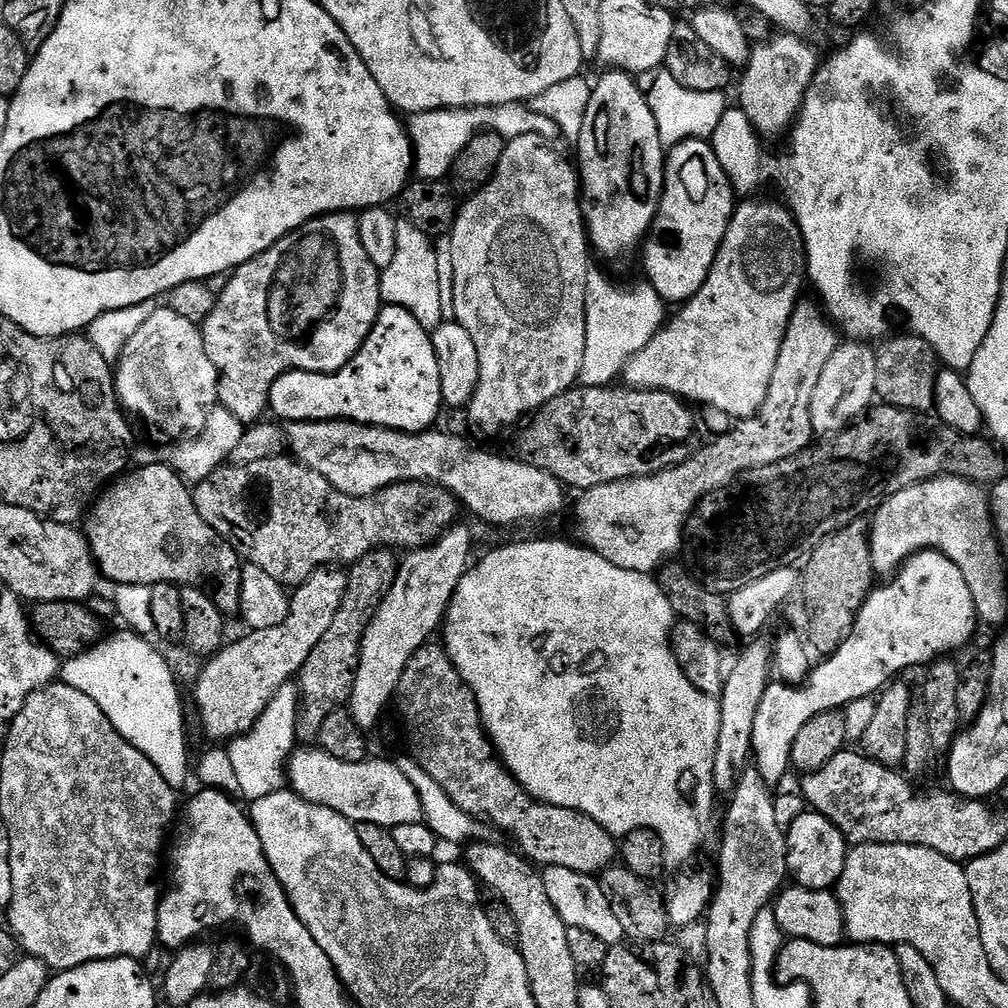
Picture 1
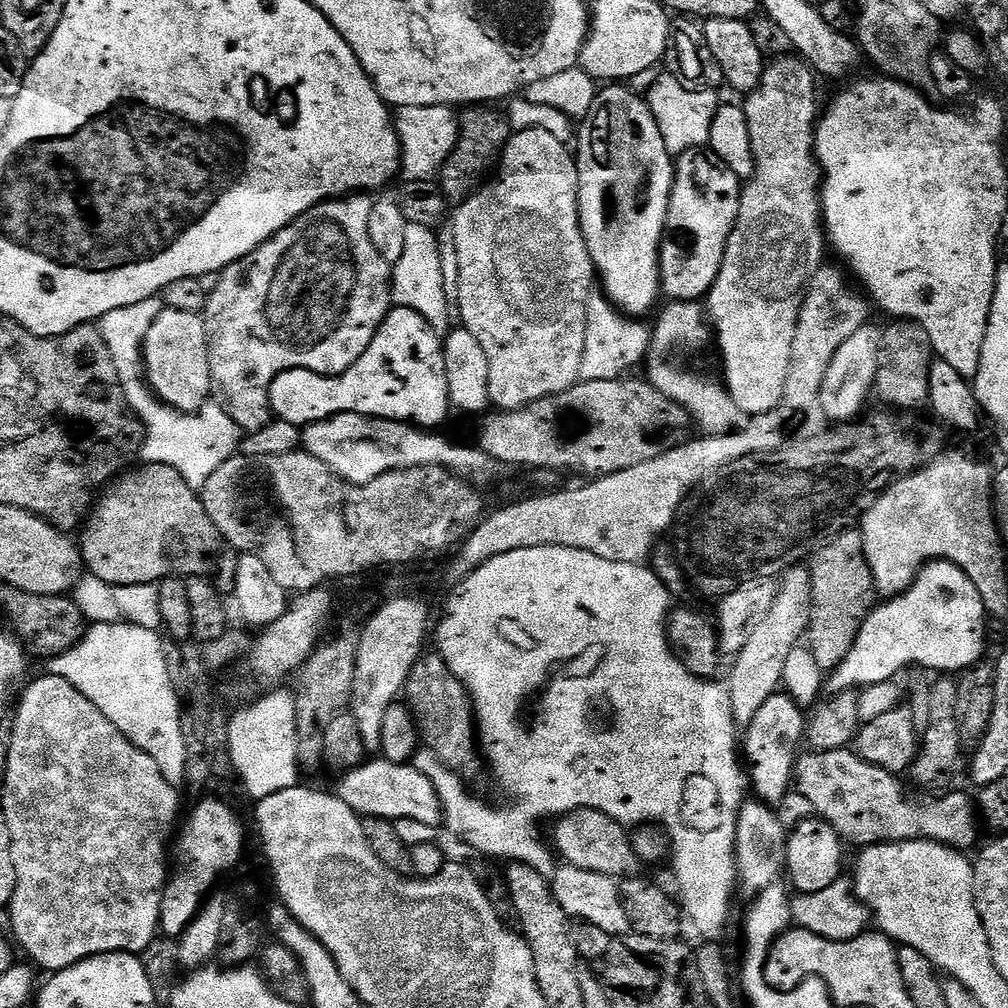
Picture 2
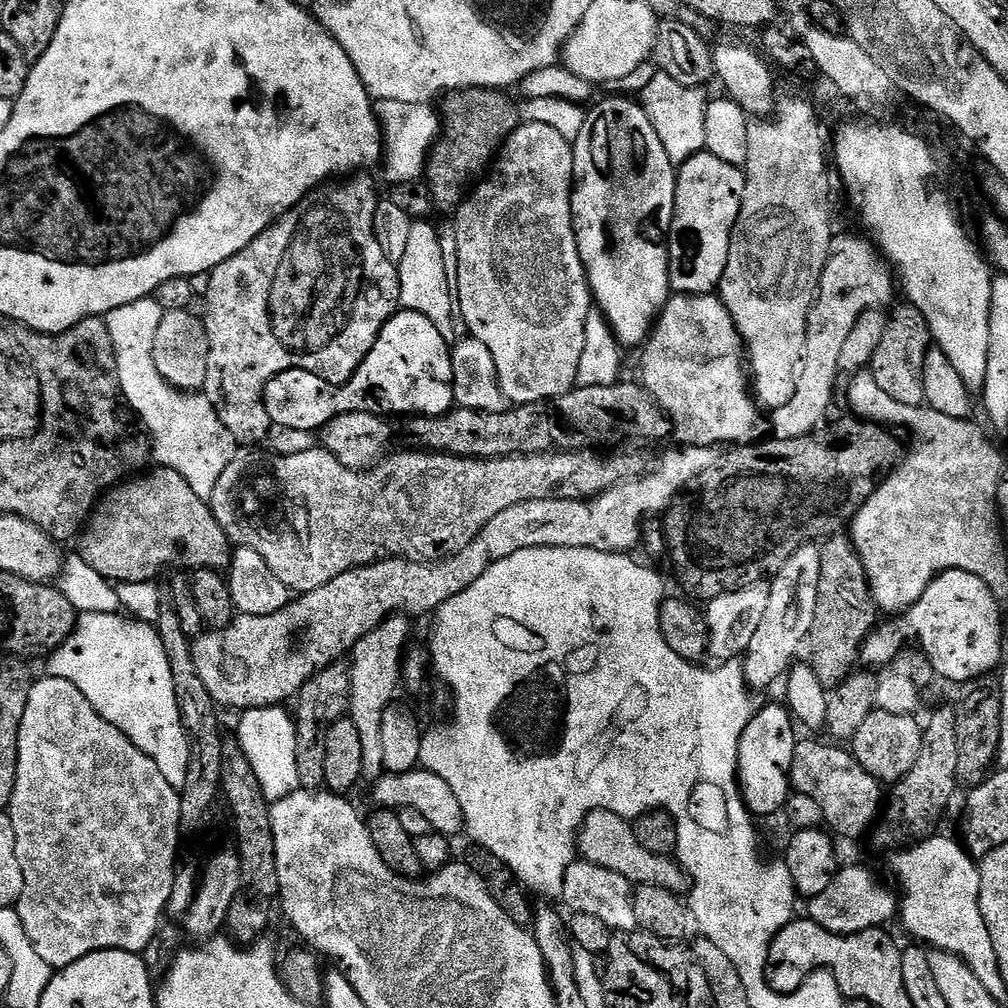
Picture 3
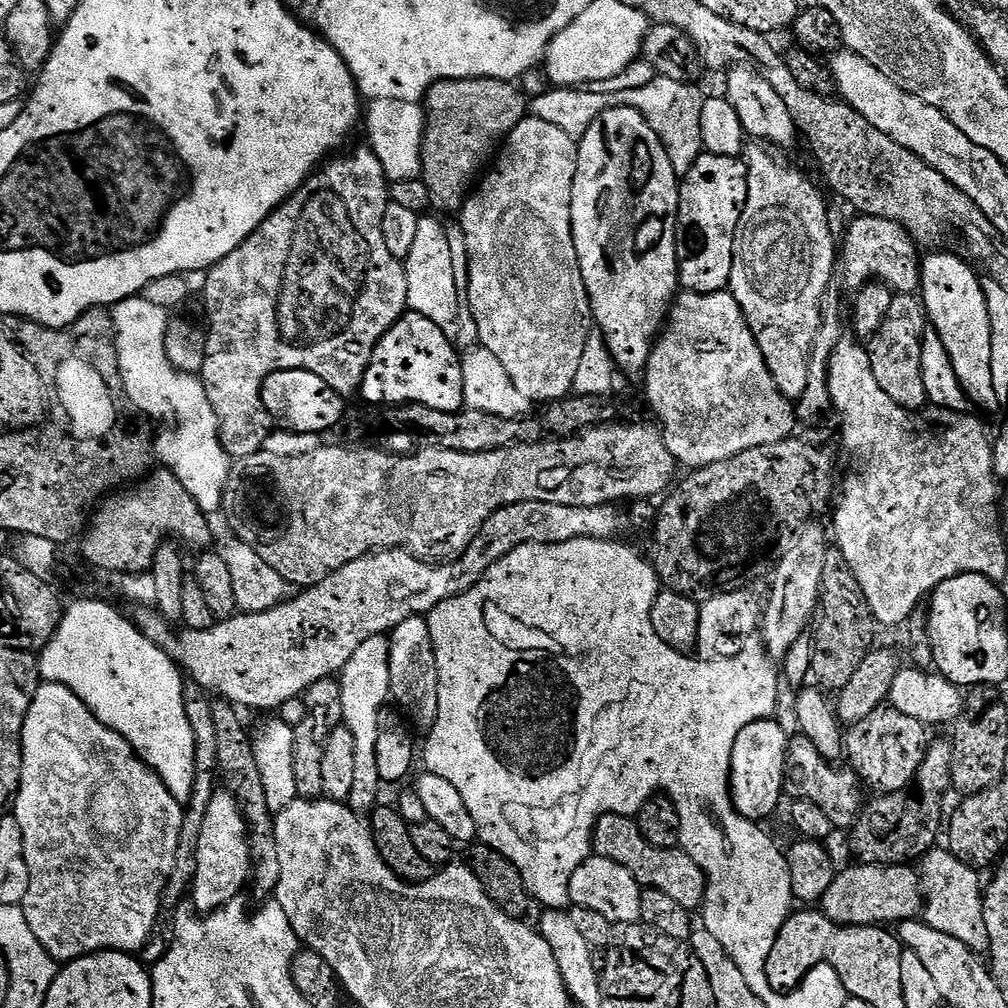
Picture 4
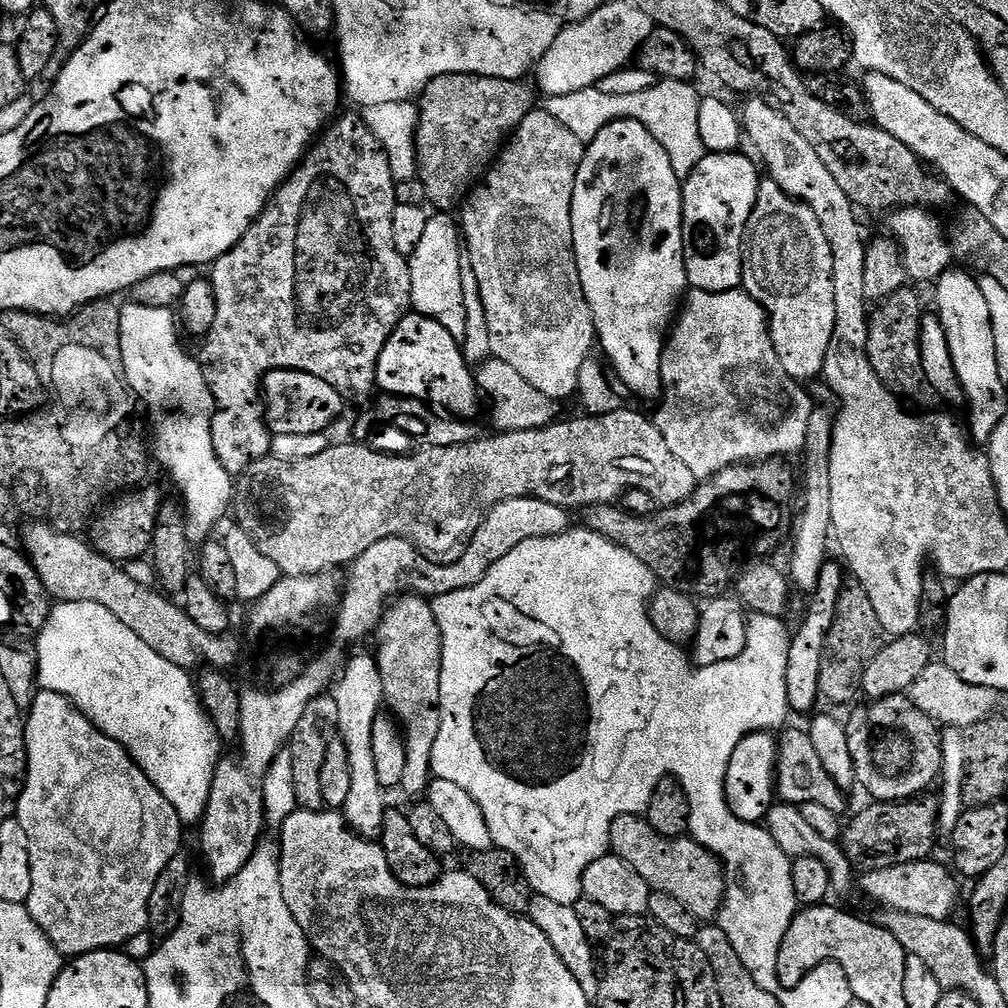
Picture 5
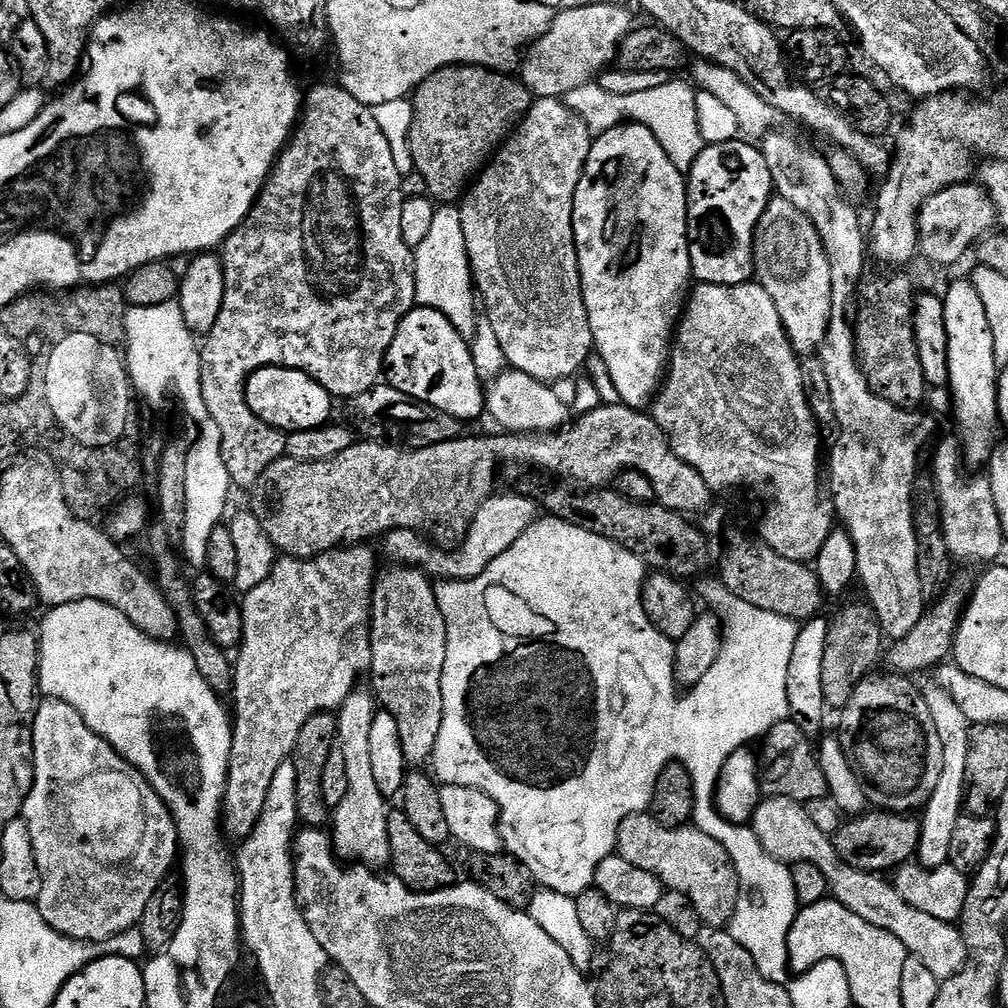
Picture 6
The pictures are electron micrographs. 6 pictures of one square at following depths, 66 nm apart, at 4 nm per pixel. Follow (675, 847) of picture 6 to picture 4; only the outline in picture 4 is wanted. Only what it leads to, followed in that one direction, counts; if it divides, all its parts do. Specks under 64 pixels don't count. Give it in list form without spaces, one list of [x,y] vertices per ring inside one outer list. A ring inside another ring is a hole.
[[[618,814],[599,817],[592,836],[592,847],[595,855],[610,858],[610,862],[618,862],[618,866],[626,866],[626,870],[630,870],[630,874],[634,874],[634,878],[644,888],[662,890],[662,894],[674,898],[674,902],[679,902],[690,910],[699,909],[703,905],[708,879],[698,866],[695,855],[680,848],[650,846],[650,842],[642,838],[640,828],[633,817]]]

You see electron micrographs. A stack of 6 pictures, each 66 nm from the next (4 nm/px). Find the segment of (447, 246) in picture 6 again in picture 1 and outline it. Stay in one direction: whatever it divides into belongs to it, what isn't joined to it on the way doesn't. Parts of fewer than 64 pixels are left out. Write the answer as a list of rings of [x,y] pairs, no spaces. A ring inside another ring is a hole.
[[[403,218],[397,219],[398,246],[394,249],[394,260],[380,274],[380,299],[385,305],[393,304],[410,310],[423,328],[433,329],[445,323],[446,292],[440,289],[440,256],[436,253],[433,237],[422,234],[418,226]]]

